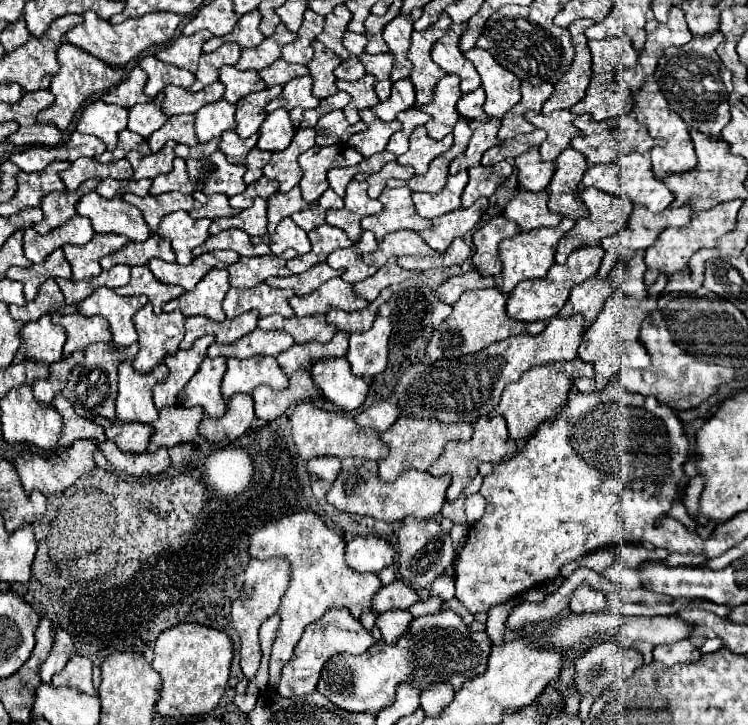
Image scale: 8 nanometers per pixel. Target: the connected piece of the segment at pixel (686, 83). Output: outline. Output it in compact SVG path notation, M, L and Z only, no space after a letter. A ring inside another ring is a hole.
M718 31L704 39L692 39L690 45L672 47L666 51L654 73L654 81L660 85L670 109L674 109L690 129L698 129L714 141L722 137L722 129L730 121L728 93L732 87L732 73L722 65L716 53L716 47L722 43L722 39L724 35Z

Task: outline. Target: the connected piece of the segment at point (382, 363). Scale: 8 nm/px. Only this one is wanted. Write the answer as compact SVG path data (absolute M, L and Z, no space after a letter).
M378 315L372 329L366 333L350 335L350 349L346 359L352 371L360 377L376 377L388 367L388 341L392 333L392 321Z

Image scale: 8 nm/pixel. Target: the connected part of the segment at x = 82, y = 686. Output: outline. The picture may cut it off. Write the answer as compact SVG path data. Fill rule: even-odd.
M72 657L68 665L52 677L54 687L76 687L88 695L96 695L96 689L92 685L92 663L86 657Z

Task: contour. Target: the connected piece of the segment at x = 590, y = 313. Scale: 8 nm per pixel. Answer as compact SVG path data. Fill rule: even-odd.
M592 277L572 289L570 299L566 301L566 305L562 307L562 311L558 315L562 319L582 315L586 321L586 327L584 327L584 331L586 331L596 321L598 313L602 311L604 303L610 295L612 295L612 279L600 281L598 277Z

